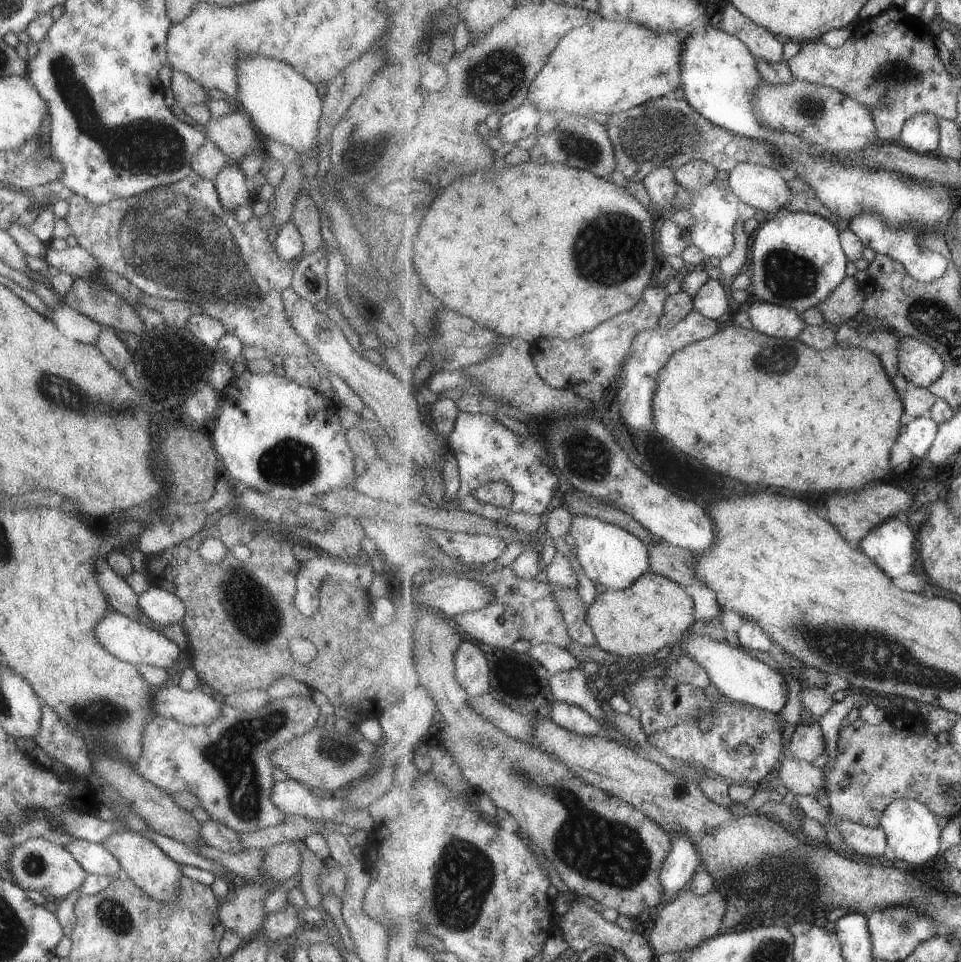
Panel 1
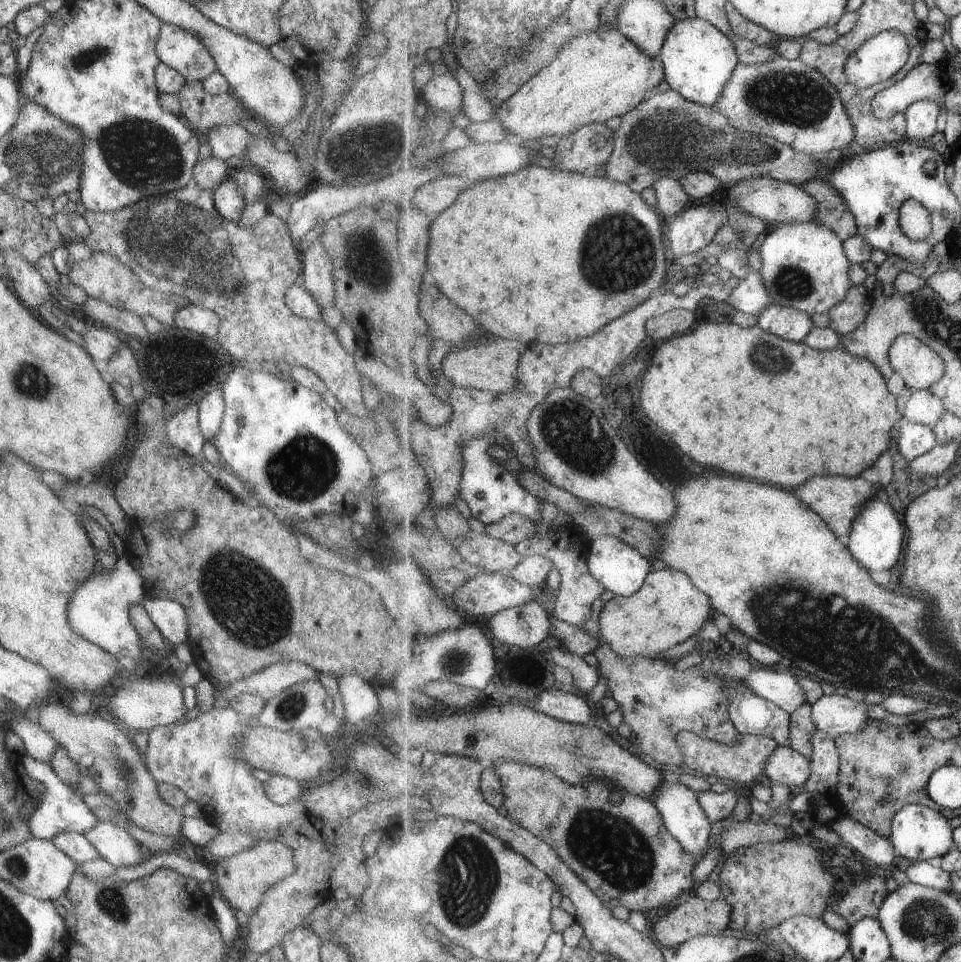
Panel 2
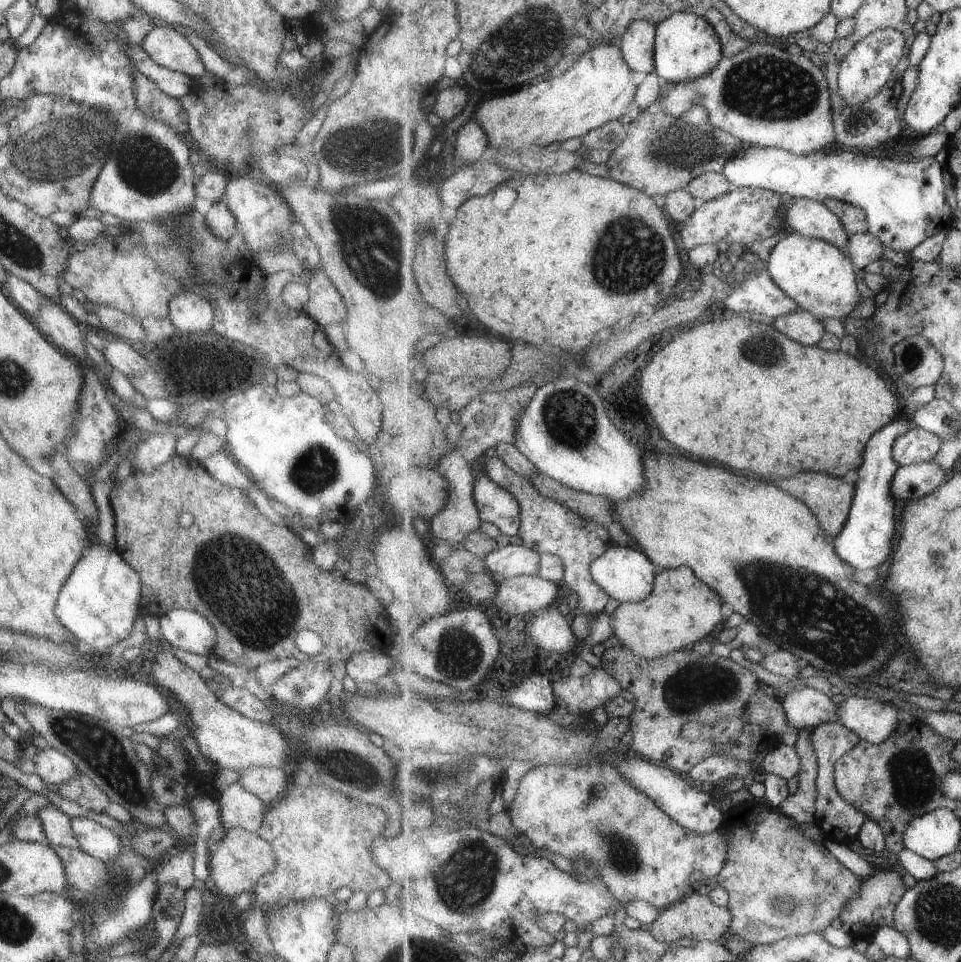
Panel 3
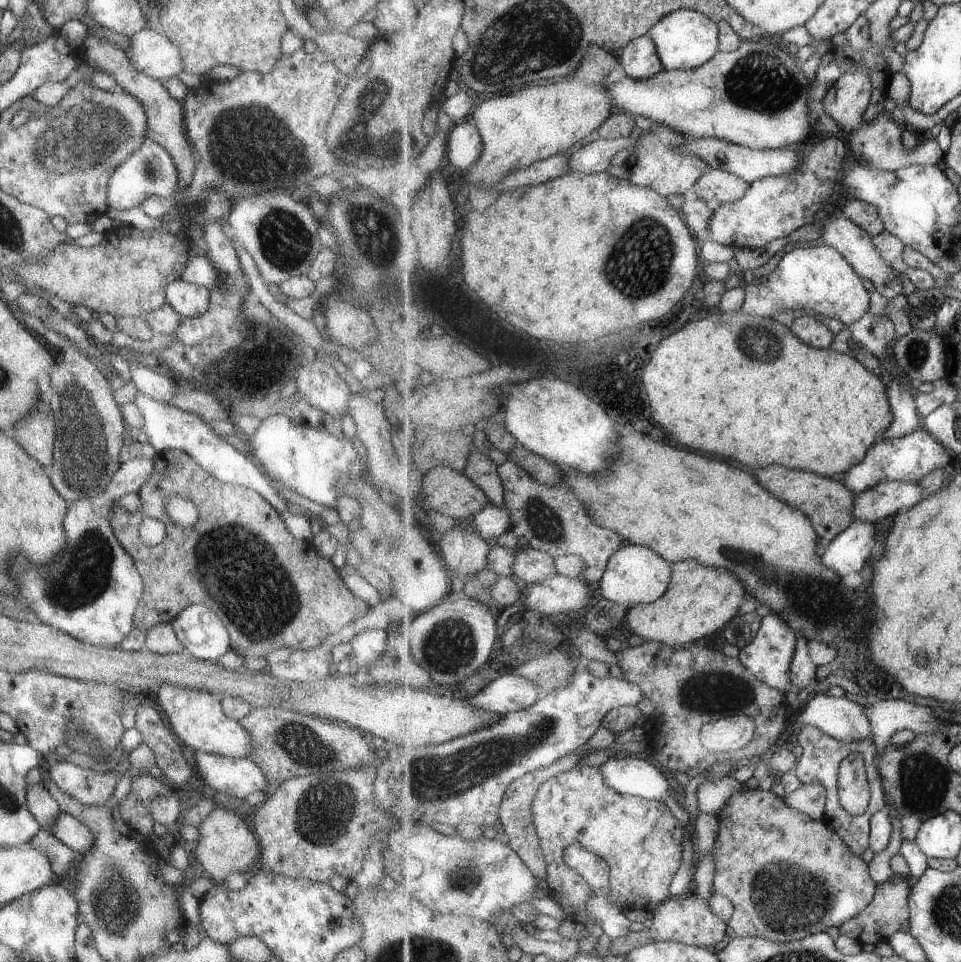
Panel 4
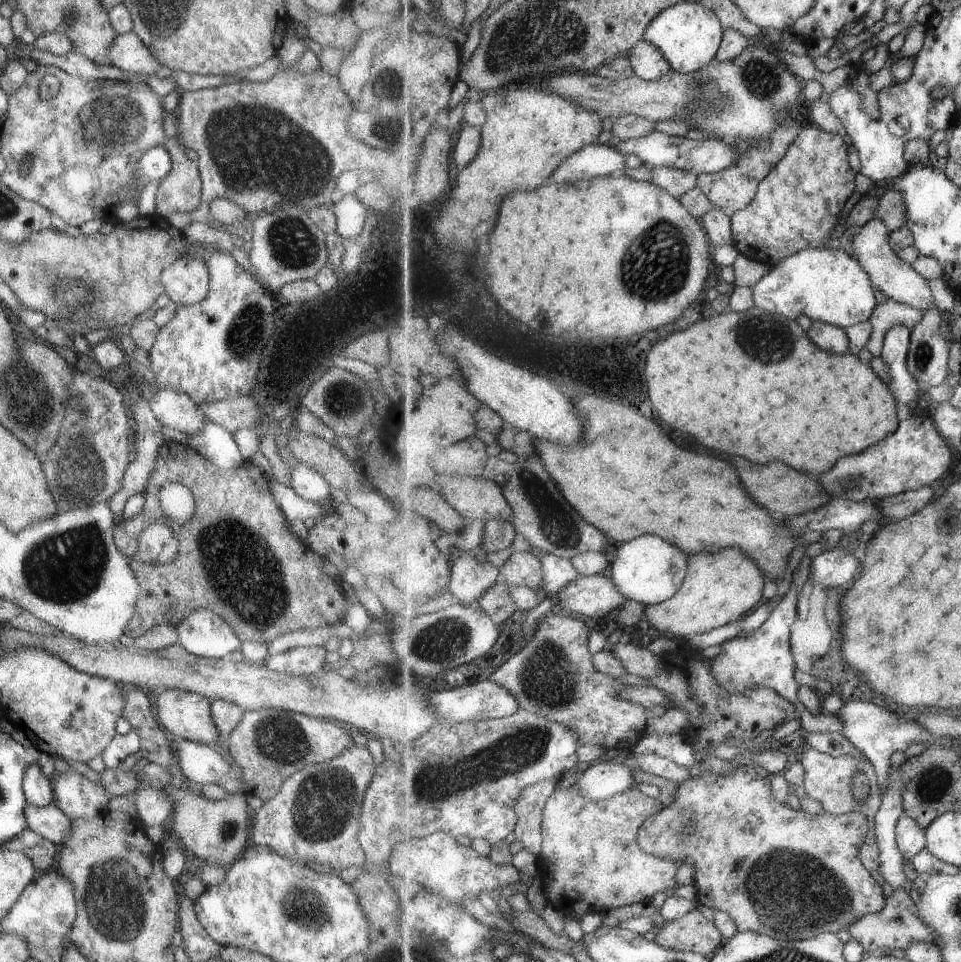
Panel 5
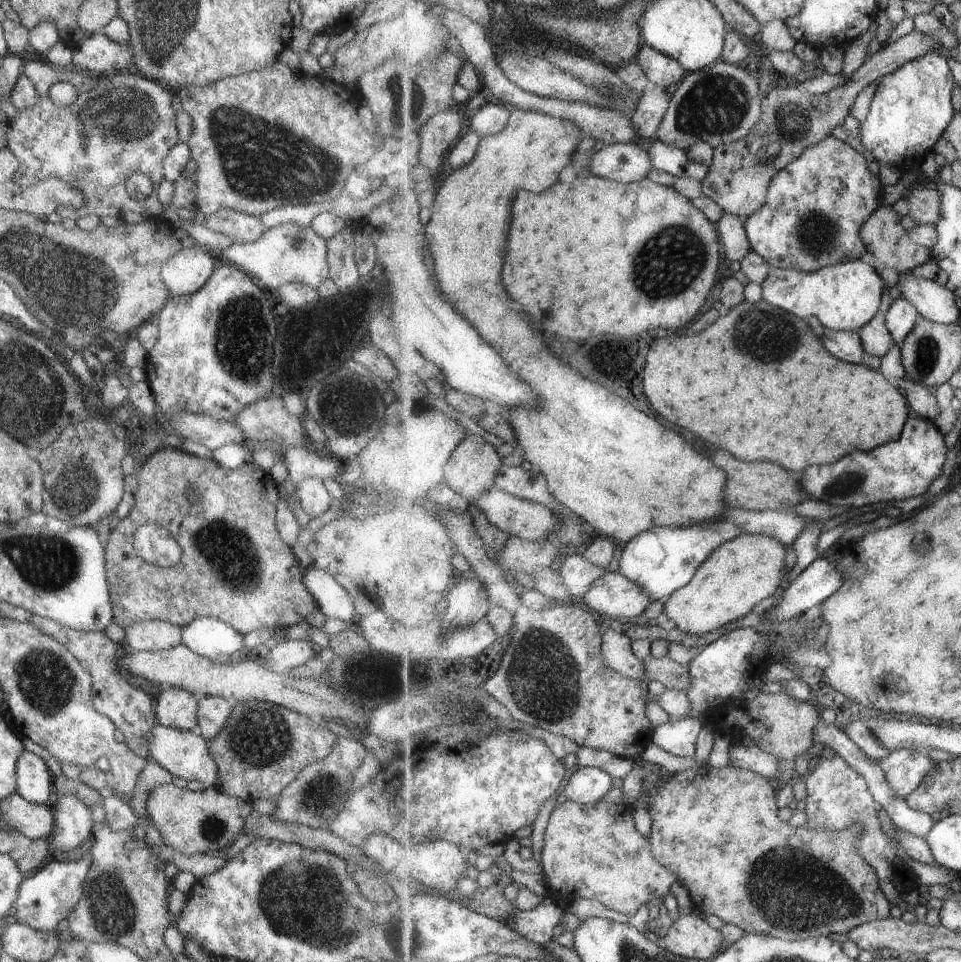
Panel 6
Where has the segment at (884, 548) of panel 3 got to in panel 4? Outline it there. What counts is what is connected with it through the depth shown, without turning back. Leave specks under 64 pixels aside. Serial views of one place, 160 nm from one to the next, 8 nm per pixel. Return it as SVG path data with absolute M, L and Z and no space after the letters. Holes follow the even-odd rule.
M893 346L888 348L886 359L881 361L873 372L886 383L886 391L894 412L894 421L886 430L883 439L902 437L923 428L923 416L917 404L918 390L912 383L912 378L898 363ZM853 521L847 530L830 541L820 556L825 566L836 570L840 576L861 572L871 560L877 544L877 530L873 523Z

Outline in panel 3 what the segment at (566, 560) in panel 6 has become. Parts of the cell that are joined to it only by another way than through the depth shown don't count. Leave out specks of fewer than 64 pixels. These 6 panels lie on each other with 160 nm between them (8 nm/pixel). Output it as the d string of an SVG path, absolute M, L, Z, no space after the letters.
M509 543L497 547L483 562L485 569L494 574L497 582L501 582L509 577L539 575L542 556L542 553L524 544L515 546Z

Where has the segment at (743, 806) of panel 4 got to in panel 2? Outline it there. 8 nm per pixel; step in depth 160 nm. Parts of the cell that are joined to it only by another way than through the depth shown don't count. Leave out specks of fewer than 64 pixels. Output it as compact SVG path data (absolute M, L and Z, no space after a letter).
M785 840L785 842L761 842L751 846L734 850L724 860L719 874L723 898L730 903L733 910L730 922L730 932L747 932L741 934L751 938L774 936L777 929L789 918L797 914L807 915L815 919L821 919L825 911L829 910L833 902L833 896L837 892L837 876L831 874L825 864L821 852L811 844L801 844L797 840Z

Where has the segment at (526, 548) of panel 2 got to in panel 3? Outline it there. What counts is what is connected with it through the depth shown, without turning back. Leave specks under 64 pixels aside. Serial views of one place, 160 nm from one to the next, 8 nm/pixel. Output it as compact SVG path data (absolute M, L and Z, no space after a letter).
M498 455L486 460L486 474L518 499L522 514L519 536L523 544L542 554L555 554L563 559L566 568L563 586L575 591L578 596L578 606L572 614L597 614L605 610L610 596L595 582L591 568L595 560L615 546L611 531L604 524L580 515L559 501L544 497L529 480L507 466Z

